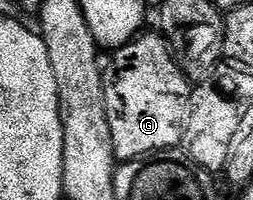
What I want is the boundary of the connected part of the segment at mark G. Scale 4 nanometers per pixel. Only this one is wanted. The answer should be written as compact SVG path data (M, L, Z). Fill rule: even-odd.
M143 32L109 55L102 83L112 128L112 148L119 163L170 152L184 142L186 113L190 110L192 83L170 50L161 33Z

